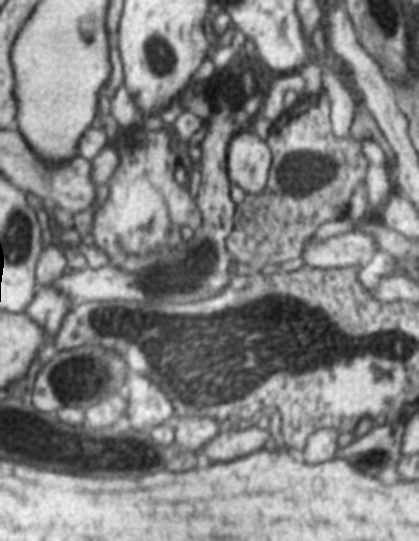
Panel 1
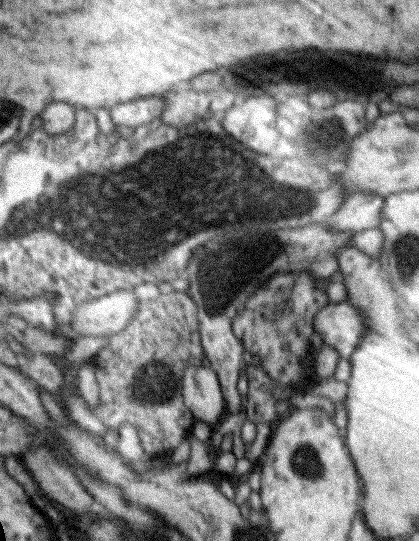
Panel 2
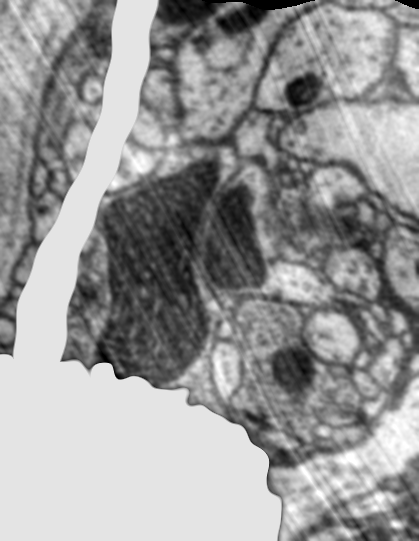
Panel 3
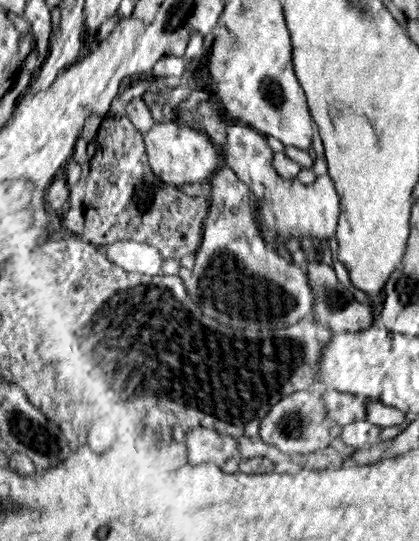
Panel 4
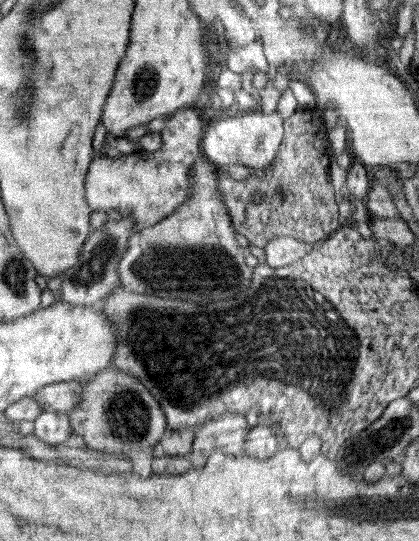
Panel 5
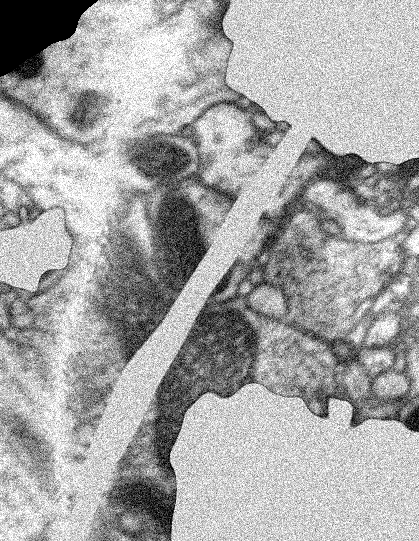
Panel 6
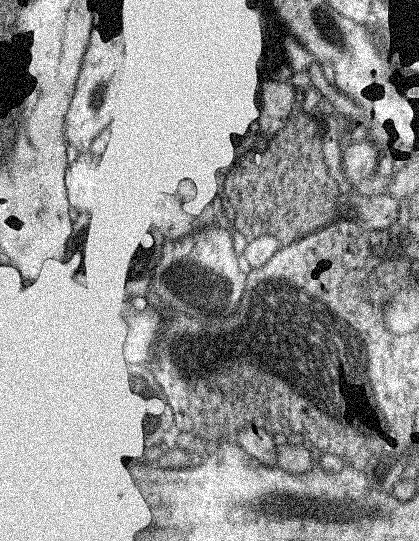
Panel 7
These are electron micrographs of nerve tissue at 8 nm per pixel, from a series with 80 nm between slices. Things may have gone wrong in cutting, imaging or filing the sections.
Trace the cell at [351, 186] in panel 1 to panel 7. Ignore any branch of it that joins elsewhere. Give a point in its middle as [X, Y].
[283, 191]

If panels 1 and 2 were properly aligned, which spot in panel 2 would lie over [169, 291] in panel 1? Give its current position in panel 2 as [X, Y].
[242, 243]

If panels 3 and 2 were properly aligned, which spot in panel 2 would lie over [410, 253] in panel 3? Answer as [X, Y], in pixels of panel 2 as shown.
[315, 426]

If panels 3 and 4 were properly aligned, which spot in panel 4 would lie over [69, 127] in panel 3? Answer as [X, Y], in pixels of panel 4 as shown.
[309, 447]

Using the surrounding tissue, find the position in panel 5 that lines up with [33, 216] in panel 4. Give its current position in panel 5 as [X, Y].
[385, 214]

